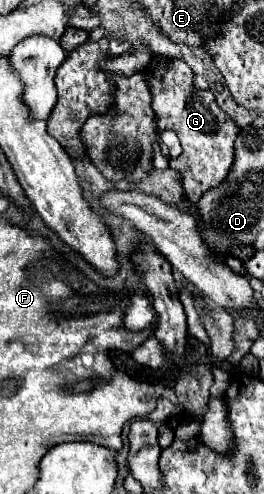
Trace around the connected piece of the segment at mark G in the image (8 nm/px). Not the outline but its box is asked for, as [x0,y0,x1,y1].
[148,58,240,204]

